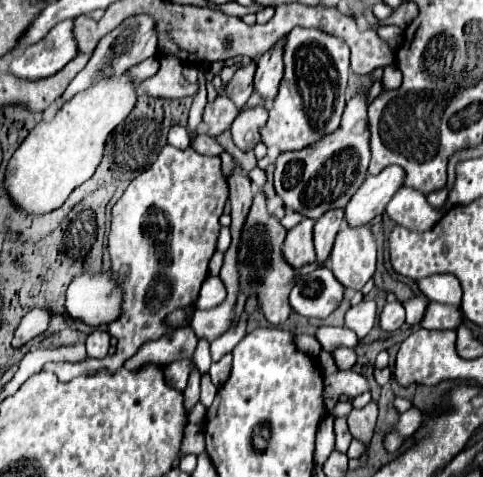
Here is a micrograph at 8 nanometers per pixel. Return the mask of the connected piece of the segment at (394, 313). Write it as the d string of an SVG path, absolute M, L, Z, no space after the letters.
M400 300L388 302L380 314L380 326L388 332L398 330L404 324L404 306Z

